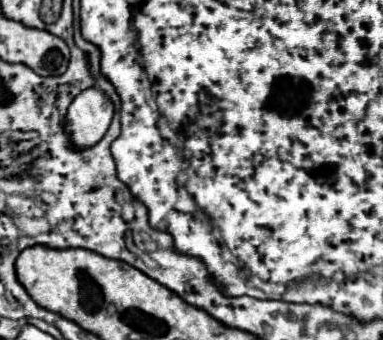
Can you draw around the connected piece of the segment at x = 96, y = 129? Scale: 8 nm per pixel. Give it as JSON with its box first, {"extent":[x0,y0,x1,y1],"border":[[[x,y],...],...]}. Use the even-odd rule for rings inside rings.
{"extent":[69,87,115,149],"border":[[[89,87],[89,89],[81,91],[69,105],[69,129],[73,129],[73,141],[77,141],[77,145],[81,145],[81,149],[85,149],[85,145],[95,145],[105,135],[105,131],[113,119],[113,111],[115,111],[113,101],[101,89]]]}

